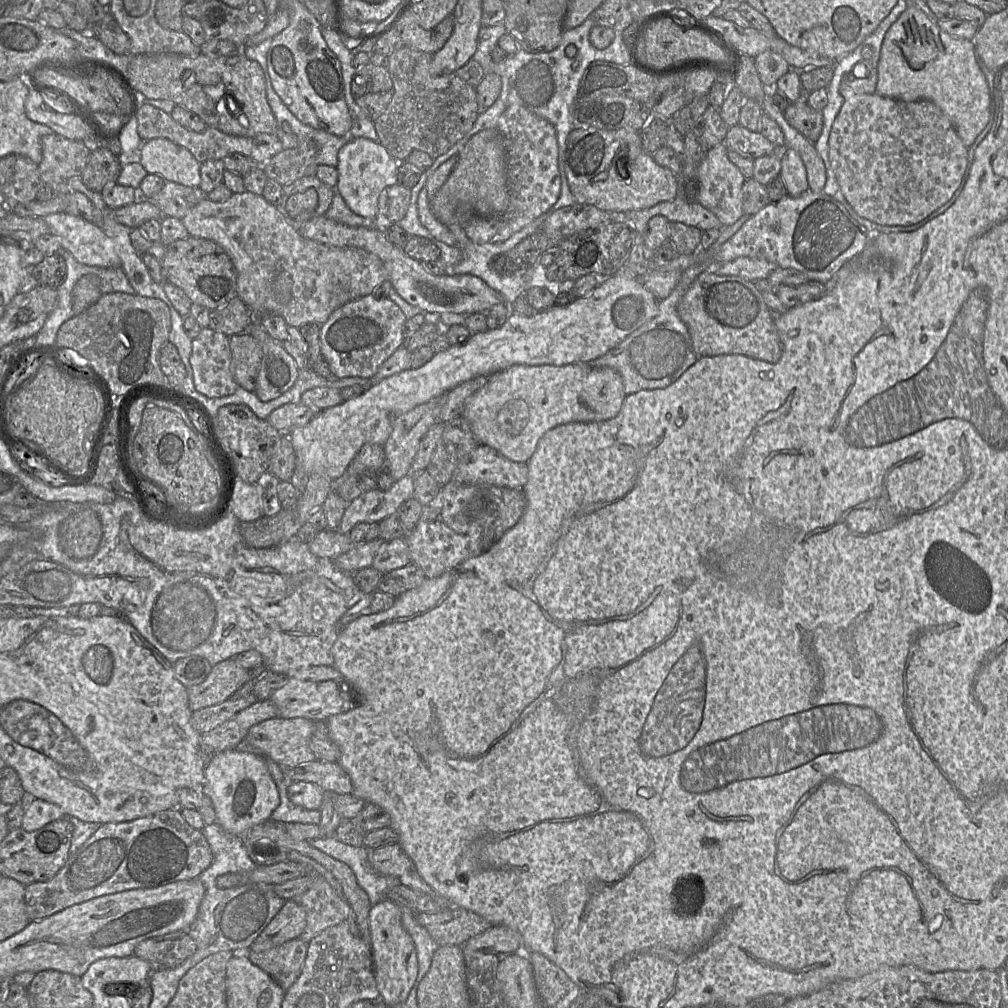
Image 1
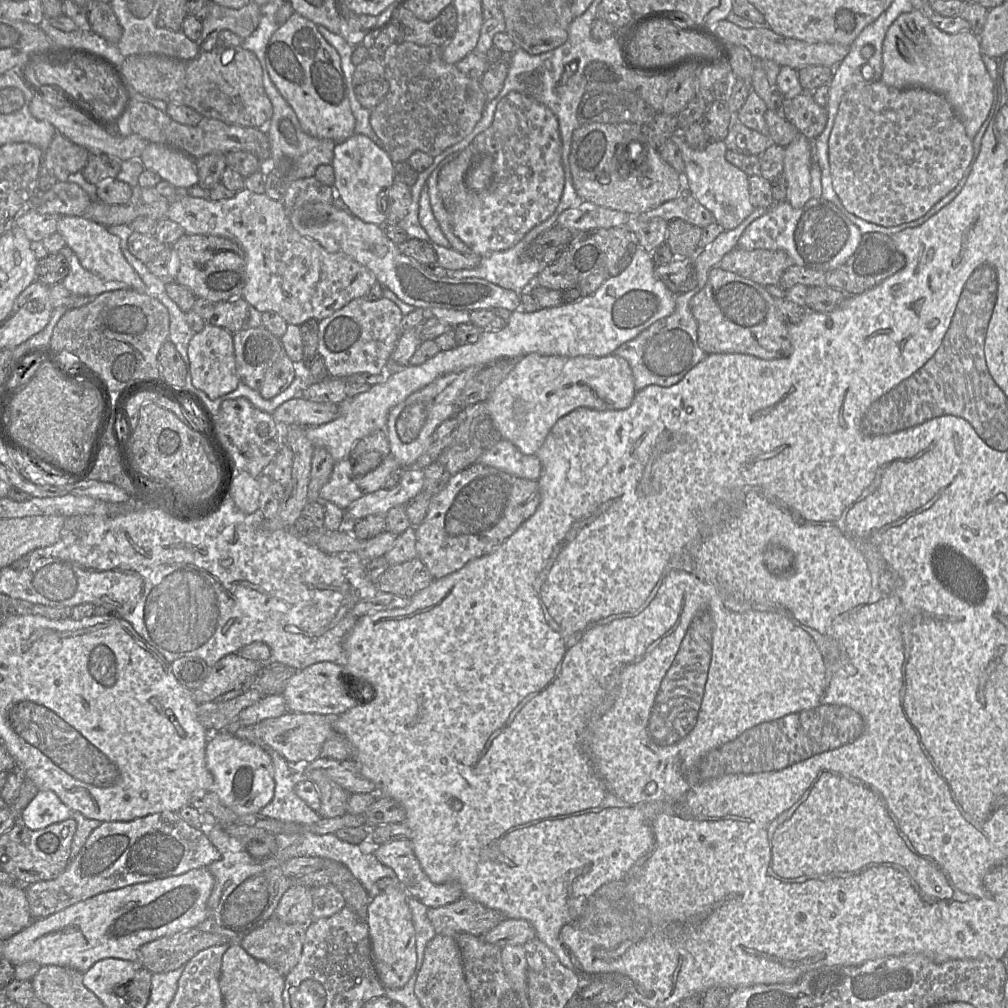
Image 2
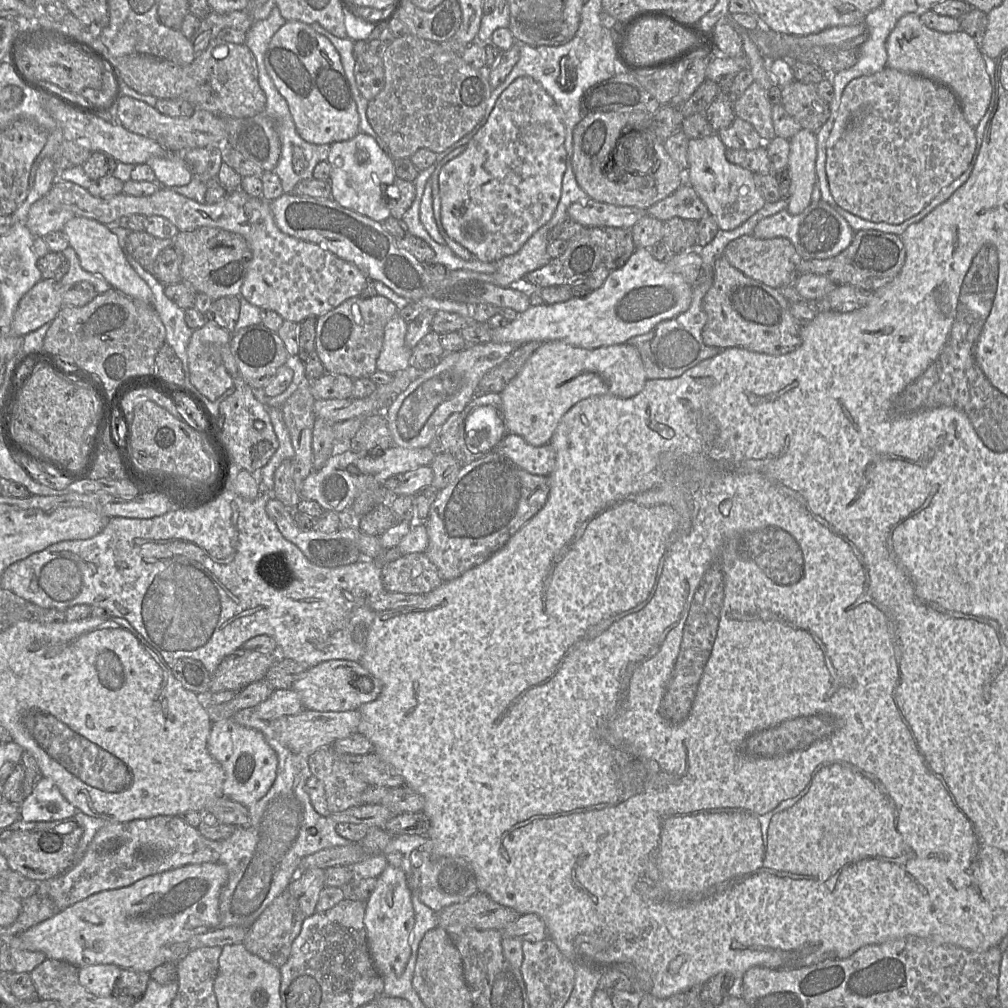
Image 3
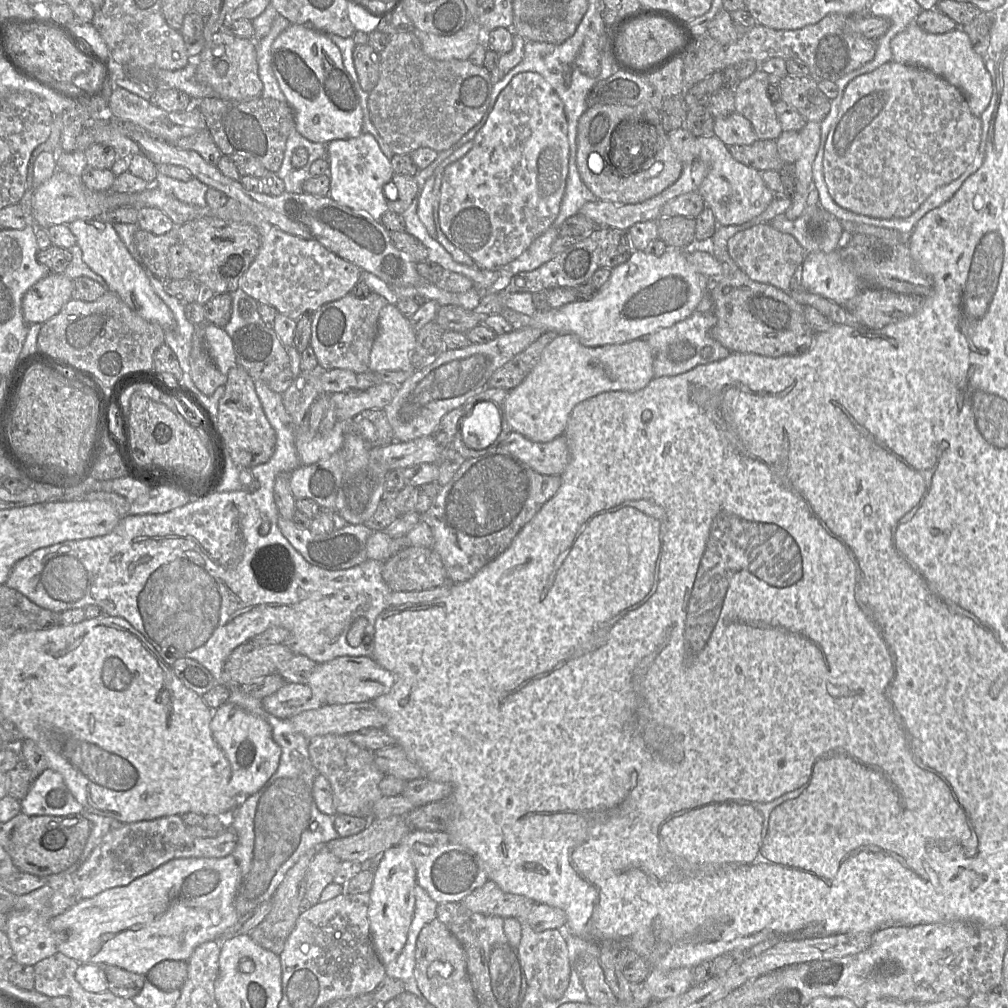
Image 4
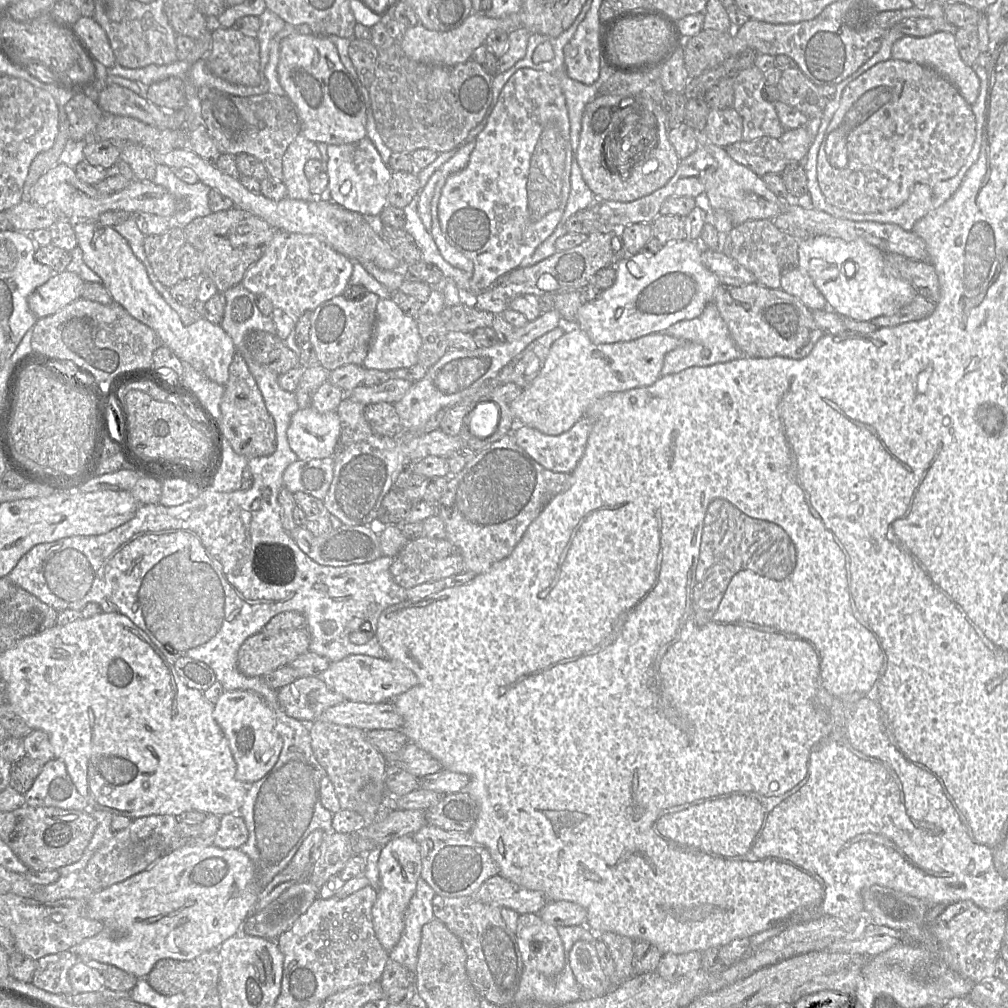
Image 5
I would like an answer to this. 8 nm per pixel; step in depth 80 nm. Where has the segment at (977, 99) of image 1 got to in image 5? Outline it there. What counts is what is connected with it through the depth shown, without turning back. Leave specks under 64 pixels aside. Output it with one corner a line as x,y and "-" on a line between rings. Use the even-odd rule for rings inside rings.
937,31
925,37
904,36
893,44
892,58
932,68
953,84
969,105
977,100
980,80
973,67
966,65
962,60
953,33

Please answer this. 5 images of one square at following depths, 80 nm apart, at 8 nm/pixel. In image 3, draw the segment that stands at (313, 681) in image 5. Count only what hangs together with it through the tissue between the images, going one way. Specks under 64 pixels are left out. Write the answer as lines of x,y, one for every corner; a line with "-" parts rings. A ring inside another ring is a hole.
292,688
274,690
266,700
251,708
256,718
265,721
296,715
303,709
299,694

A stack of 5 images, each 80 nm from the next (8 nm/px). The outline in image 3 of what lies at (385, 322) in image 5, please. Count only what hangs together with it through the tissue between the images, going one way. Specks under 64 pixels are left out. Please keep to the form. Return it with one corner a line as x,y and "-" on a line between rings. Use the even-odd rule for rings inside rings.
399,314
386,324
382,350
376,362
378,371
395,374
410,366
412,350
405,343
407,327
408,323

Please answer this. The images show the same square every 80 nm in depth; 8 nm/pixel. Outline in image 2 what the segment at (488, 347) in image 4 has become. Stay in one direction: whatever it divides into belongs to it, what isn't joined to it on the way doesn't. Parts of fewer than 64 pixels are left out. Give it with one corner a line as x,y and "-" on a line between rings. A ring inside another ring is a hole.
485,366
469,367
461,372
440,376
424,388
412,393
403,402
393,407
387,417
386,432
390,454
403,469
411,468
427,450
437,427
458,412
456,400
464,387

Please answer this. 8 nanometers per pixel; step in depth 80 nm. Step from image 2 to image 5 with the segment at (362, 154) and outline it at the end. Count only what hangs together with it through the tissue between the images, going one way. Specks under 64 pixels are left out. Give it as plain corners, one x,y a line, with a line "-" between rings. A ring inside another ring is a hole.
367,136
355,143
327,146
325,172
329,177
329,185
324,197
349,211
369,219
377,219
388,204
387,195
392,170
383,162
378,150

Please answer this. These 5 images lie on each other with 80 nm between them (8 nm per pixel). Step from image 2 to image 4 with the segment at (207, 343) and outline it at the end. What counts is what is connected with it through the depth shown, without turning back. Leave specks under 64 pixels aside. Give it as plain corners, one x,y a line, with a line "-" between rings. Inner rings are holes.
198,327
194,332
190,353
190,375
196,387
207,396
227,382
227,375
219,371
209,356
202,339
202,330

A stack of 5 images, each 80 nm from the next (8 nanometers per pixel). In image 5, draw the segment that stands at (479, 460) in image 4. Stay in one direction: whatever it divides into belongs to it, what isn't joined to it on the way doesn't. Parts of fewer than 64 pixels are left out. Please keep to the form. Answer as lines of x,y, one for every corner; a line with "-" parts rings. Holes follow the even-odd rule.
512,433
478,452
462,471
450,475
446,491
437,503
436,514
444,523
445,538
461,551
465,563
463,571
482,574
506,558
545,505
568,487
570,478
571,473
554,472
541,466
516,443

